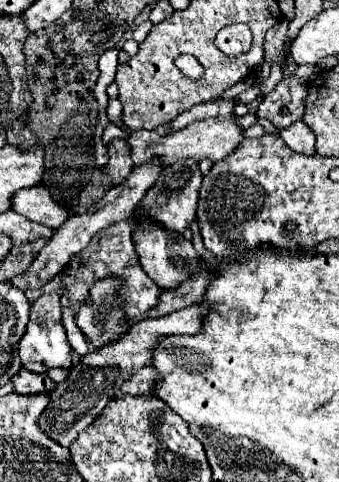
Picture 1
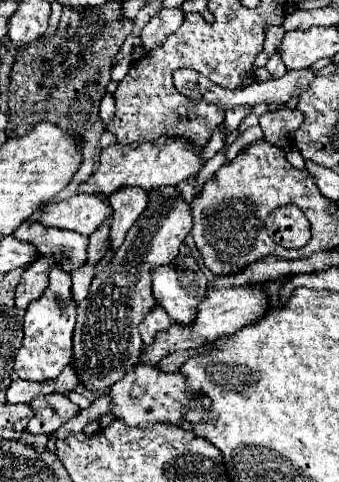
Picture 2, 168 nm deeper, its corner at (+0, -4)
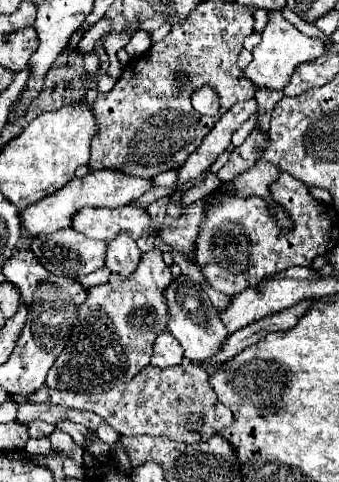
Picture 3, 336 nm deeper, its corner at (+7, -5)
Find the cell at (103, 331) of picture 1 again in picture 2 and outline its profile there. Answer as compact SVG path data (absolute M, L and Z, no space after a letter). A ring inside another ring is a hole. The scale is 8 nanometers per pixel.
M176 187L154 189L148 195L148 209L128 231L128 237L112 257L112 263L94 277L88 297L78 305L72 365L78 373L78 381L96 397L106 393L110 385L120 381L140 363L144 343L138 325L144 319L144 313L158 305L152 295L150 269L170 265L192 229L190 205L178 195Z

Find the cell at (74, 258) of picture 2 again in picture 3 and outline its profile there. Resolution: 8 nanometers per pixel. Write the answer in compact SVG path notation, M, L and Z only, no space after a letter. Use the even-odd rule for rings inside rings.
M63 228L53 234L41 234L41 236L33 238L33 244L31 244L31 250L37 252L37 258L43 262L43 266L51 274L67 276L67 278L89 274L89 272L101 268L103 258L105 258L105 248L107 248L105 240L91 240L71 228Z

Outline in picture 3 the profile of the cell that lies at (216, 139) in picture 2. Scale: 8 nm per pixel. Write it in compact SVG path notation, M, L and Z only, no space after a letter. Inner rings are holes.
M178 169L162 172L153 179L153 188L159 186L171 186L177 182Z

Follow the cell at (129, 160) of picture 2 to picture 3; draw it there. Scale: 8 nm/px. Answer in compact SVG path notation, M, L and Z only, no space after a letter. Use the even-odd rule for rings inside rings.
M111 168L93 170L93 172L85 174L83 178L73 178L69 184L65 184L61 190L57 190L57 194L51 194L49 198L43 198L41 202L29 206L29 210L23 210L19 216L21 216L23 226L27 228L27 236L33 238L37 234L51 234L61 228L67 228L71 224L71 214L81 210L83 206L119 208L119 206L131 204L133 200L137 200L145 192L149 192L151 186L153 186L153 180L137 178L137 176L125 174L123 170L111 170Z

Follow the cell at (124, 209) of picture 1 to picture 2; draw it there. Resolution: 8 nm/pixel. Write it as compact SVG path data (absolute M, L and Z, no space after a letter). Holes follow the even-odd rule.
M40 255L24 273L16 287L16 307L26 309L32 301L36 301L44 289L48 287L48 269L56 265L54 259Z

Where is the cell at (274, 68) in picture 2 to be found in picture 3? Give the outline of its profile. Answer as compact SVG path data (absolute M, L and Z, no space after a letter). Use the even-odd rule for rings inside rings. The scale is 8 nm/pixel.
M259 88L257 92L255 92L255 100L257 100L257 104L259 104L259 122L257 122L257 126L261 126L263 130L267 130L269 128L269 122L271 122L271 114L273 114L273 108L275 108L275 104L279 102L283 98L283 94L279 92L279 90L271 90L271 88Z

